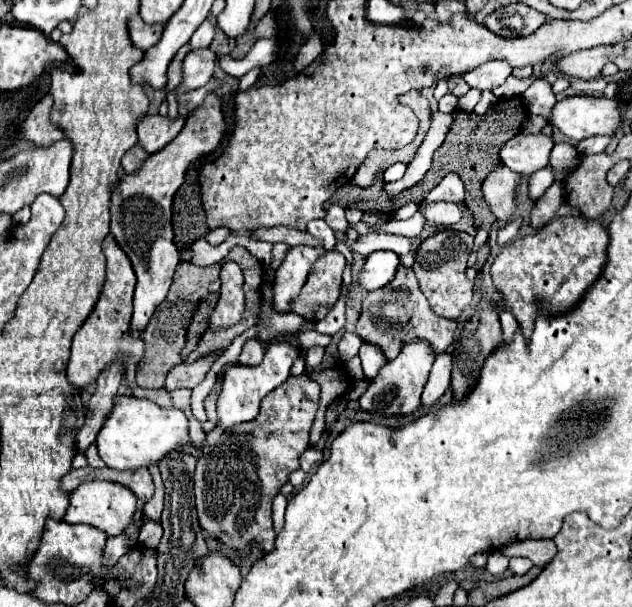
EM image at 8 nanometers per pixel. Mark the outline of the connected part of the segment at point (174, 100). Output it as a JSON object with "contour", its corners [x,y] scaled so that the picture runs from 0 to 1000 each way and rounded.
{"contour":[[[313,79],[313,82],[297,86],[297,92],[288,102],[288,132],[266,155],[266,171],[269,171],[266,191],[272,194],[282,191],[282,161],[288,155],[323,142],[335,129],[339,102],[342,102],[342,89],[332,79]]]}

